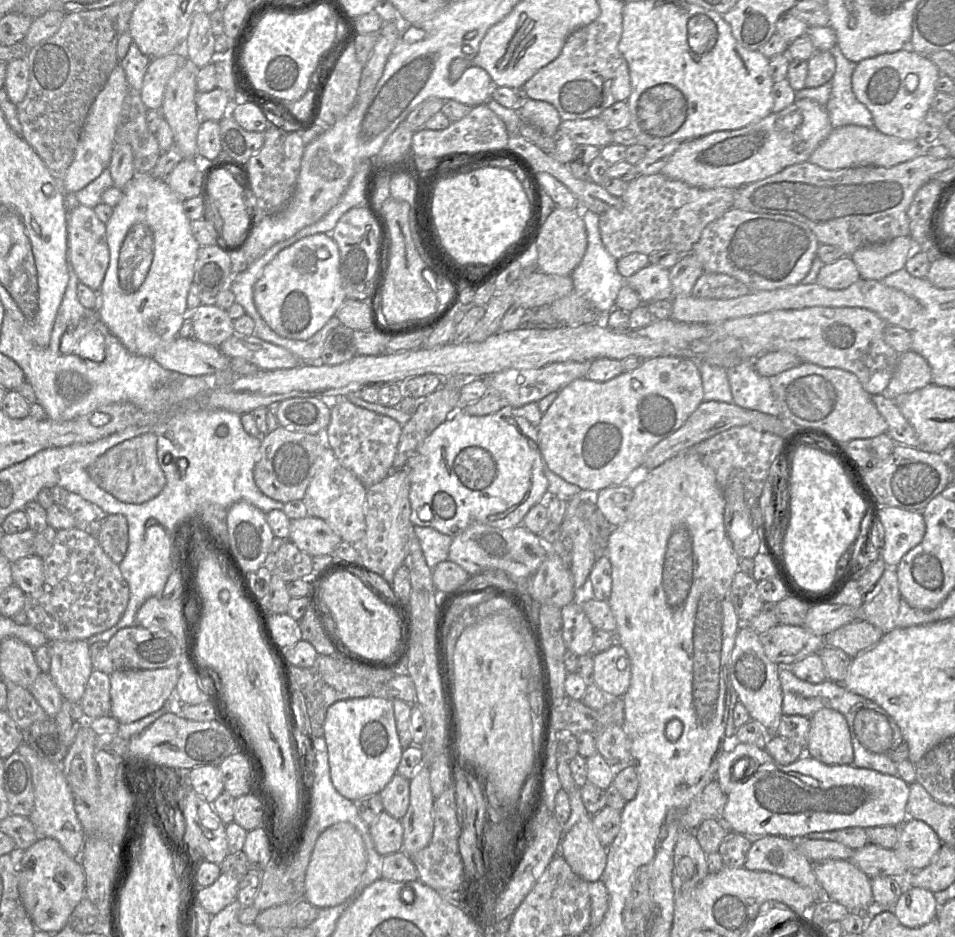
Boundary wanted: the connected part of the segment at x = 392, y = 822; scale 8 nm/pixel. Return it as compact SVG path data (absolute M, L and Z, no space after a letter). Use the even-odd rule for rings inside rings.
M382 811L369 825L374 848L381 856L402 850L403 827L400 820Z

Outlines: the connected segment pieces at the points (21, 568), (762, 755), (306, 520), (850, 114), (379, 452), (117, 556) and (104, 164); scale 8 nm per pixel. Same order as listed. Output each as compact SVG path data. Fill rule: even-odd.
M37 555L13 562L11 571L14 585L25 594L37 591L44 584L44 559Z
M737 743L730 751L724 751L716 772L722 791L727 796L721 819L729 831L742 834L753 840L776 835L794 840L805 838L810 833L837 831L848 827L901 826L907 819L906 805L909 784L899 776L851 765L828 765L804 754L787 765L777 763L765 749L747 743ZM737 763L748 764L742 779L734 778Z
M306 516L290 521L289 539L311 557L332 554L341 537L323 519Z
M836 44L830 49L836 61L831 79L831 94L825 106L833 128L846 125L874 127L868 108L858 101L852 90L852 75L857 63L848 60Z
M346 397L332 402L331 419L324 430L324 442L366 487L381 482L393 471L402 426L394 419L354 405Z
M101 514L100 523L95 524L94 527L91 527L91 529L82 529L82 530L90 530L91 533L94 533L105 553L116 564L121 563L129 547L129 526L128 521L124 515Z
M118 64L89 109L74 160L69 166L64 179L60 181L66 193L75 193L83 189L100 176L106 168L109 168L119 115L129 90L130 87L127 83L125 72L121 65Z

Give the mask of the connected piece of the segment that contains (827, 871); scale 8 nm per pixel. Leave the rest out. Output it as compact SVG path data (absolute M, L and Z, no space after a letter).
M849 860L815 862L813 872L826 899L844 905L851 913L866 913L872 908L871 878Z

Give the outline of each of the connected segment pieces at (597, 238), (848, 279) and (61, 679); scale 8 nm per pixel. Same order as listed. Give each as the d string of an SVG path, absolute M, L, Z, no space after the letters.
M582 209L582 218L587 232L587 249L581 262L570 276L576 293L586 298L601 316L606 316L615 308L616 297L625 284L625 278L617 270L617 259L607 251L602 242L599 215L591 210Z
M843 256L831 264L824 264L818 273L816 283L828 289L841 290L859 279L861 275L851 256Z
M86 640L52 641L49 675L63 698L80 702L91 672L90 645Z

